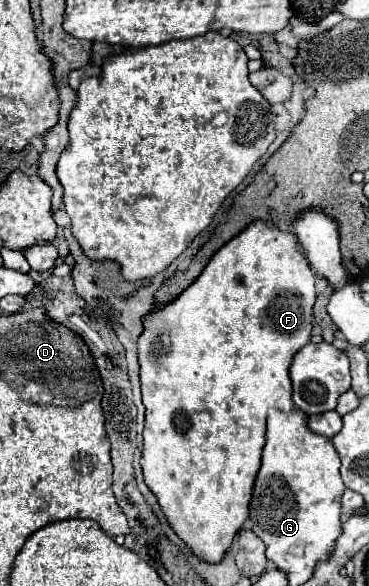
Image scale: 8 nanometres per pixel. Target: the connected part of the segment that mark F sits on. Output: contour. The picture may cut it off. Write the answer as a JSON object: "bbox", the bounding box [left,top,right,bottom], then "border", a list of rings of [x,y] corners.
{"bbox":[139,220,315,564],"border":[[[255,220],[213,254],[213,258],[209,260],[201,276],[187,290],[183,290],[175,302],[167,304],[167,308],[157,308],[147,314],[145,330],[139,336],[141,390],[143,390],[143,404],[147,408],[145,430],[143,430],[145,446],[143,446],[143,456],[141,456],[143,480],[147,488],[155,494],[161,506],[161,512],[165,514],[173,532],[203,562],[209,562],[209,564],[221,562],[233,538],[237,536],[237,532],[243,528],[243,524],[249,518],[249,502],[253,498],[253,486],[255,486],[257,472],[261,468],[261,452],[265,446],[265,430],[267,430],[265,420],[271,408],[277,408],[281,412],[291,412],[293,408],[293,400],[291,400],[293,388],[291,388],[291,378],[289,378],[289,366],[291,366],[293,356],[311,340],[313,304],[315,304],[315,278],[309,270],[309,262],[305,260],[303,254],[299,254],[295,246],[295,236],[291,232],[279,230],[273,224]]]}

